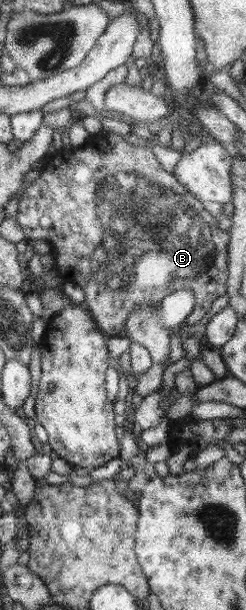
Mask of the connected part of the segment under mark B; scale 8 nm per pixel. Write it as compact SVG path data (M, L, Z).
M110 131L91 134L88 137L84 147L73 148L72 150L60 150L51 157L47 158L44 166L41 168L41 176L22 190L18 212L16 212L17 224L22 228L27 240L43 239L51 246L52 254L55 256L54 268L57 270L57 276L62 277L64 283L74 282L78 284L86 295L84 307L89 312L91 318L95 321L97 327L103 331L107 337L123 336L124 324L137 310L137 307L151 307L159 310L162 300L176 292L176 290L191 290L194 294L194 311L188 316L184 323L194 325L200 322L209 312L212 304L227 291L227 252L230 243L229 232L225 232L217 219L212 217L210 212L206 211L204 202L195 198L177 178L166 172L162 164L156 160L156 156L150 146L140 147L130 144L124 137Z

